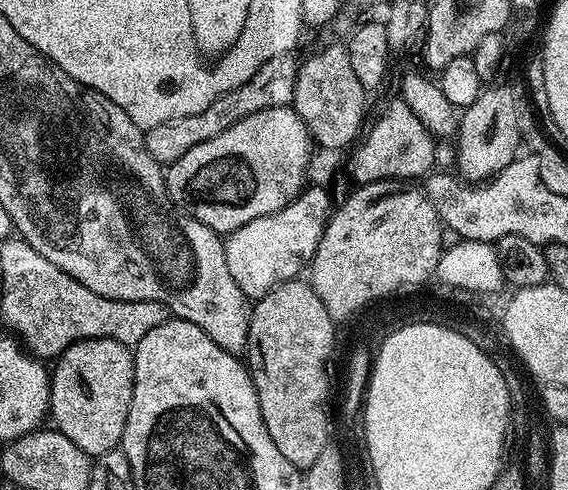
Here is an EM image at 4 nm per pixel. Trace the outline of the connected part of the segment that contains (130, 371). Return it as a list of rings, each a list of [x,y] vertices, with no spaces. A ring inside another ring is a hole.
[[[89,337],[71,344],[54,365],[50,370],[49,414],[54,428],[65,435],[65,439],[73,439],[73,443],[92,459],[105,455],[105,451],[120,448],[129,407],[133,403],[134,352],[108,337]]]

